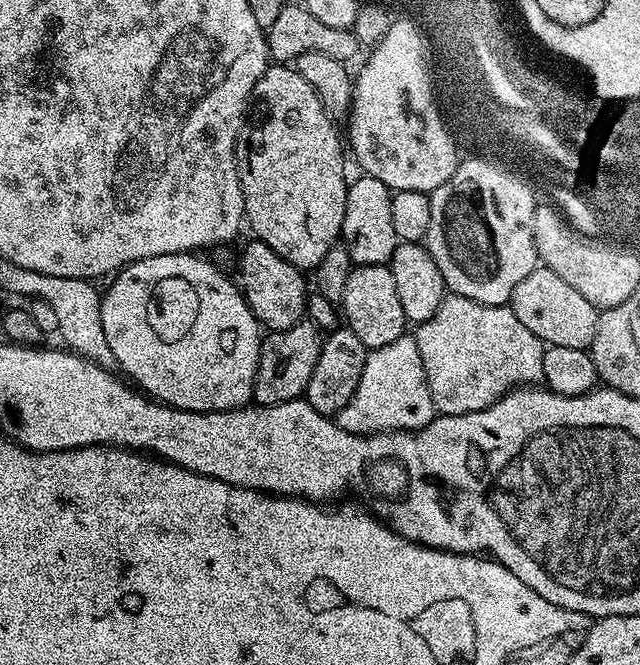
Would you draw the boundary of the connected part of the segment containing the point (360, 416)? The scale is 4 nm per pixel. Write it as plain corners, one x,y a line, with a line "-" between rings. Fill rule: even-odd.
405,334
394,338
390,346
369,351
362,378
358,378
358,390
354,390
354,398
350,398
338,413
338,423
348,432
371,436
373,432
407,432
424,428
436,415
416,337

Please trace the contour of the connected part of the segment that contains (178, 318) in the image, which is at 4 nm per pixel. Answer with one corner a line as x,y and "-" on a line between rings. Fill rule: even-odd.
175,252
142,258
136,264
120,269
111,281
113,284
108,293
103,293
101,324
115,367
141,393
183,412
229,412
245,407
252,400
262,326
245,302
237,281
227,280
202,257
190,252

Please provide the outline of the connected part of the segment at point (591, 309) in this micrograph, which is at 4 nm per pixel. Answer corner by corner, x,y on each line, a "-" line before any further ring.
538,266
518,286
514,286
514,294
510,301
514,318
530,330
546,346
574,346
591,349
594,342
594,330
598,330
600,312
593,304
586,302
574,286
564,281
554,270

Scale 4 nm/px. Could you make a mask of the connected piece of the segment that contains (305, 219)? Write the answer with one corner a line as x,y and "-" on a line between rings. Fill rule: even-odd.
276,62
266,69
262,78
258,78
258,82
254,86
250,111
246,116
246,127
241,131
236,143
236,169
240,171
244,215
247,227
252,227
251,235
257,240
266,242
266,246
270,246
270,250
274,250
274,254
286,258
286,262
290,262
295,268
301,270
315,270
327,252
331,248
337,247
338,241
341,239
340,231
342,230
342,218
346,214
346,194
349,181
344,180
344,152
346,156
346,148
341,137
340,140
336,137
336,128
332,124
335,124
333,117
329,116
327,110
322,106
314,86
310,86
310,82
306,82
306,78
302,78
302,74
298,74
295,67
284,62

